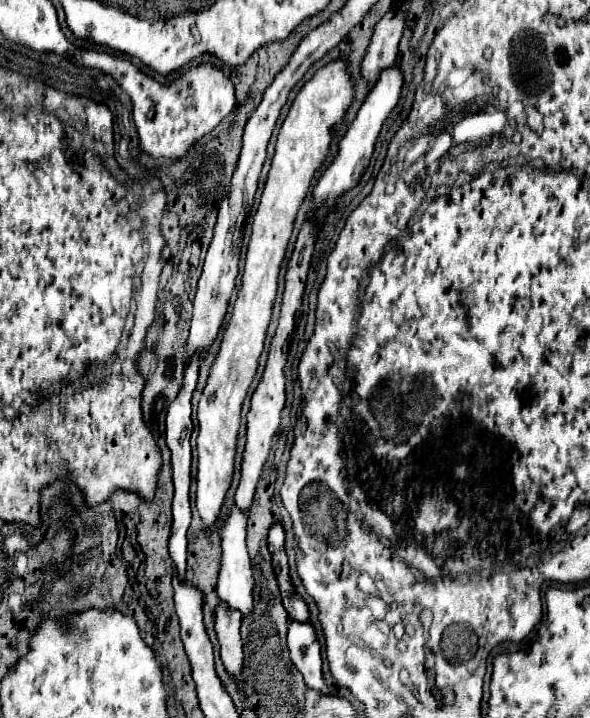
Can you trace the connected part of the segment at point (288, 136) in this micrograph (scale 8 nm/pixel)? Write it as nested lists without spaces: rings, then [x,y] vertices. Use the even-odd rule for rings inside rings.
[[[328,62],[328,66],[322,66],[300,88],[278,132],[270,174],[260,198],[260,206],[254,214],[242,286],[234,304],[230,324],[224,332],[224,340],[220,344],[220,352],[212,364],[208,384],[198,404],[196,510],[202,518],[204,532],[212,532],[214,524],[218,522],[224,498],[232,484],[240,410],[258,368],[258,358],[264,346],[266,330],[272,316],[272,304],[278,288],[278,272],[286,254],[296,214],[308,194],[316,170],[324,164],[326,156],[330,154],[332,132],[336,124],[344,120],[348,108],[352,106],[354,90],[356,84],[352,80],[352,74],[348,74],[348,66],[344,66],[344,62]]]

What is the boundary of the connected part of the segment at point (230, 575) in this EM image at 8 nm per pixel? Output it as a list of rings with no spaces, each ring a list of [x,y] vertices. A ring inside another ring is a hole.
[[[234,506],[230,518],[226,520],[226,524],[220,530],[222,536],[222,566],[220,566],[220,576],[218,576],[218,598],[220,602],[224,602],[230,610],[236,610],[242,614],[242,620],[250,618],[252,614],[252,586],[254,586],[254,578],[252,578],[252,568],[250,568],[250,558],[248,558],[248,550],[246,550],[246,516]]]

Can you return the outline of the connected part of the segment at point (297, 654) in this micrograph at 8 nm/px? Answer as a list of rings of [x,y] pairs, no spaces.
[[[290,622],[288,628],[288,650],[294,666],[304,676],[308,688],[318,690],[320,694],[330,694],[330,688],[322,676],[322,660],[320,660],[320,644],[316,640],[312,624]]]

